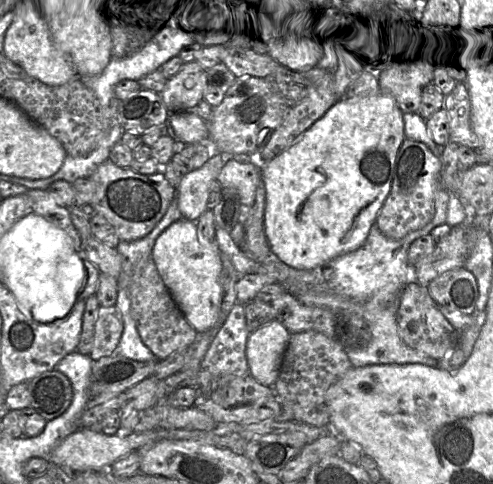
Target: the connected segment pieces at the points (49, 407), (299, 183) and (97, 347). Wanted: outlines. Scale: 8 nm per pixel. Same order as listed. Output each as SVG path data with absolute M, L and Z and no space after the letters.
M57 370L46 371L29 381L30 407L47 421L66 411L73 399L72 384Z
M380 91L367 97L338 99L287 149L268 161L258 161L260 178L266 189L265 234L271 251L280 261L300 270L321 269L338 256L360 248L366 241L370 229L376 223L380 209L390 192L396 155L404 139L403 112L390 94Z
M100 306L95 323L93 347L89 356L93 361L113 354L123 333L123 321L119 309L114 306Z

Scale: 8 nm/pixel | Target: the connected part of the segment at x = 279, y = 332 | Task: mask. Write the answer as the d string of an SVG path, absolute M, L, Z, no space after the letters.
M276 319L250 333L246 343L249 372L263 385L275 384L290 335Z

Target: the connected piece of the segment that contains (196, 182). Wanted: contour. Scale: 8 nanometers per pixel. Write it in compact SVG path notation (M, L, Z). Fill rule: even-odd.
M216 153L199 169L190 170L176 189L176 199L182 218L195 221L206 210L211 184L217 180L224 165L222 153Z

